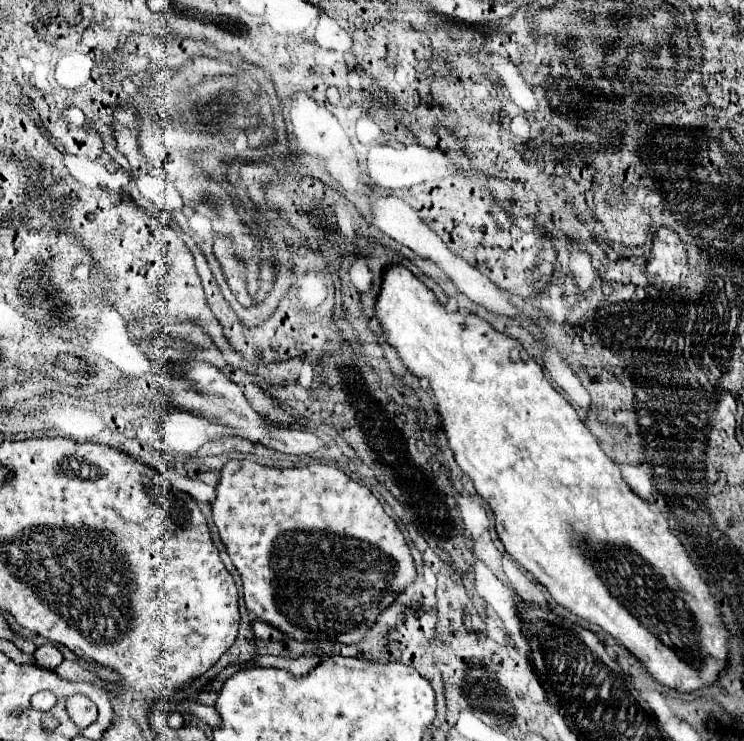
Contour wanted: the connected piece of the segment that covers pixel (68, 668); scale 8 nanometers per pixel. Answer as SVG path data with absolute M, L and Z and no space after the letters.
M65 659L53 671L62 679L68 679L68 681L84 681L84 683L100 685L100 679L97 675L84 670L77 662L72 660Z

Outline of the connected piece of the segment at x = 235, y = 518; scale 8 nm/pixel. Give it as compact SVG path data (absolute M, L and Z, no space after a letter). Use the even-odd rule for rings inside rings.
M230 459L222 471L220 471L220 481L216 485L216 499L210 503L212 507L212 519L218 527L220 539L226 545L226 551L238 569L242 577L242 587L244 587L244 603L246 609L254 613L254 617L266 621L268 625L276 627L282 635L288 639L296 641L340 641L340 643L360 643L364 635L376 625L376 619L380 613L384 613L404 591L408 585L416 581L416 565L410 555L408 543L398 527L398 523L386 515L382 509L380 501L374 497L374 493L354 481L350 475L344 471L326 465L326 463L310 463L306 467L294 467L294 469L276 469L276 467L266 467L248 459Z

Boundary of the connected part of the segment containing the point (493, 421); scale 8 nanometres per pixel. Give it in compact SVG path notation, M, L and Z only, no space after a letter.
M398 263L388 265L382 271L382 285L380 285L380 291L378 291L378 297L374 303L374 313L376 313L376 319L382 327L382 333L388 341L388 345L398 353L404 367L414 377L426 379L430 383L432 391L436 395L436 405L438 405L438 413L442 419L442 429L448 437L448 447L452 449L458 467L472 479L476 493L490 505L490 509L496 517L496 533L498 533L500 541L504 543L504 549L518 563L522 563L550 591L550 595L554 597L556 603L568 607L578 617L582 617L594 625L600 625L604 631L608 631L612 637L616 637L630 653L634 653L648 667L648 671L652 673L654 679L662 681L664 685L668 685L672 689L688 691L688 693L696 691L704 685L710 685L716 679L718 671L724 669L728 663L728 631L722 625L720 611L716 611L716 605L712 603L712 595L708 595L706 583L700 579L694 563L688 559L680 539L676 535L672 535L672 531L668 527L668 519L660 513L654 513L644 499L640 499L638 495L632 493L632 489L622 479L618 467L602 453L596 437L584 427L576 409L544 377L542 365L536 363L526 353L526 349L522 347L522 343L518 339L498 333L482 317L478 317L474 313L468 313L468 315L450 313L412 271L408 271L404 265L398 265Z

